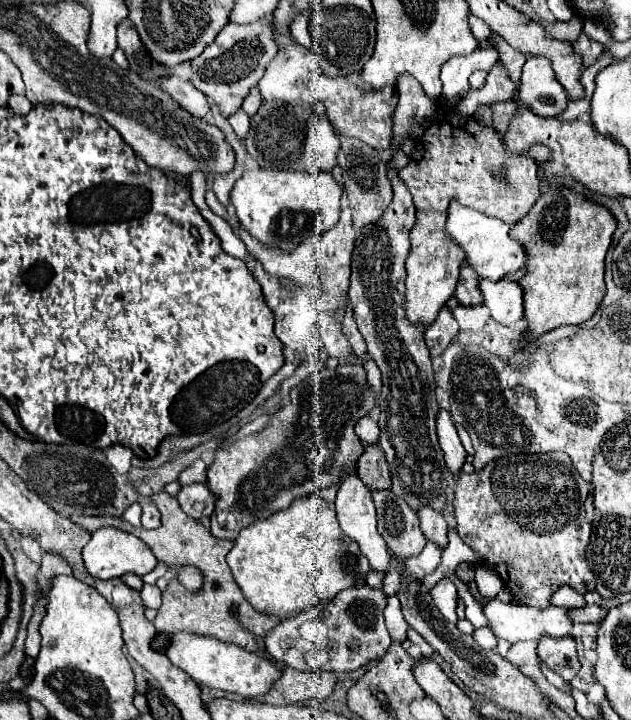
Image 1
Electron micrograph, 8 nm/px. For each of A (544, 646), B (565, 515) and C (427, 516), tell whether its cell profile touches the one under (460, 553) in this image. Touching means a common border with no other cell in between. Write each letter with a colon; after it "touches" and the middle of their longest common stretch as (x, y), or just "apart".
A: apart
B: touches (467, 545)
C: touches (447, 537)

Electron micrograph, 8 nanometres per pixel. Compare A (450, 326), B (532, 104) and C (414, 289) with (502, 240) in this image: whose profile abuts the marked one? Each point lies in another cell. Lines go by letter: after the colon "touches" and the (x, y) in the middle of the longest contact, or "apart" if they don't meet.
A: apart
B: apart
C: touches (475, 210)

